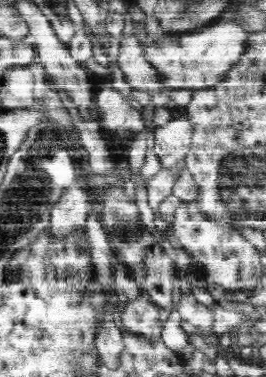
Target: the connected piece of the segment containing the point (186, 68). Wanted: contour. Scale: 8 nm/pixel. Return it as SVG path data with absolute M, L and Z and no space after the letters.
M229 20L217 21L217 25L211 27L203 27L187 31L187 33L179 32L165 33L159 39L149 37L149 31L143 25L136 25L133 22L131 29L132 36L143 50L145 59L149 61L151 68L159 73L161 85L164 89L201 89L203 87L211 87L215 83L221 81L221 77L235 61L237 57L243 53L246 47L245 31L235 22Z

